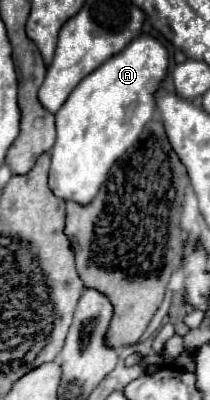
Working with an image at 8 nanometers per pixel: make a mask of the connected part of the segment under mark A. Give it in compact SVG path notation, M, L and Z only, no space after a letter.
M141 34L85 76L55 114L57 140L51 150L49 186L55 196L89 204L115 160L139 138L155 112L155 90L169 66L167 48L151 34Z

